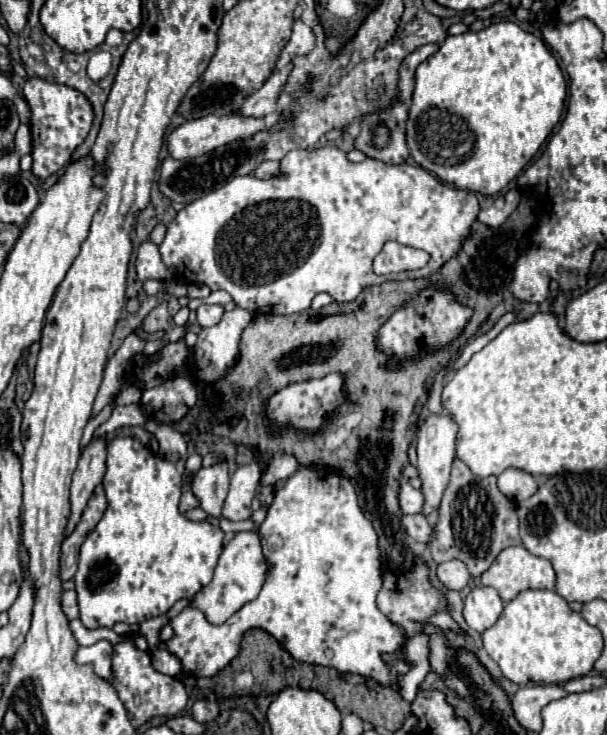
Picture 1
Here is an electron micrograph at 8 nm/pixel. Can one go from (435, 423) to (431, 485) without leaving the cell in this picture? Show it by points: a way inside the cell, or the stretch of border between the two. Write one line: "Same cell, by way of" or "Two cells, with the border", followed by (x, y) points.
Same cell, by way of (440, 429), (435, 460)

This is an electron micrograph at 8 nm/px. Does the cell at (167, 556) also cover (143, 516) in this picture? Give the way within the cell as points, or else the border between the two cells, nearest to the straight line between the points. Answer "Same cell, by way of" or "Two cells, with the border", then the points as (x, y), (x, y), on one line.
Same cell, by way of (149, 533)

